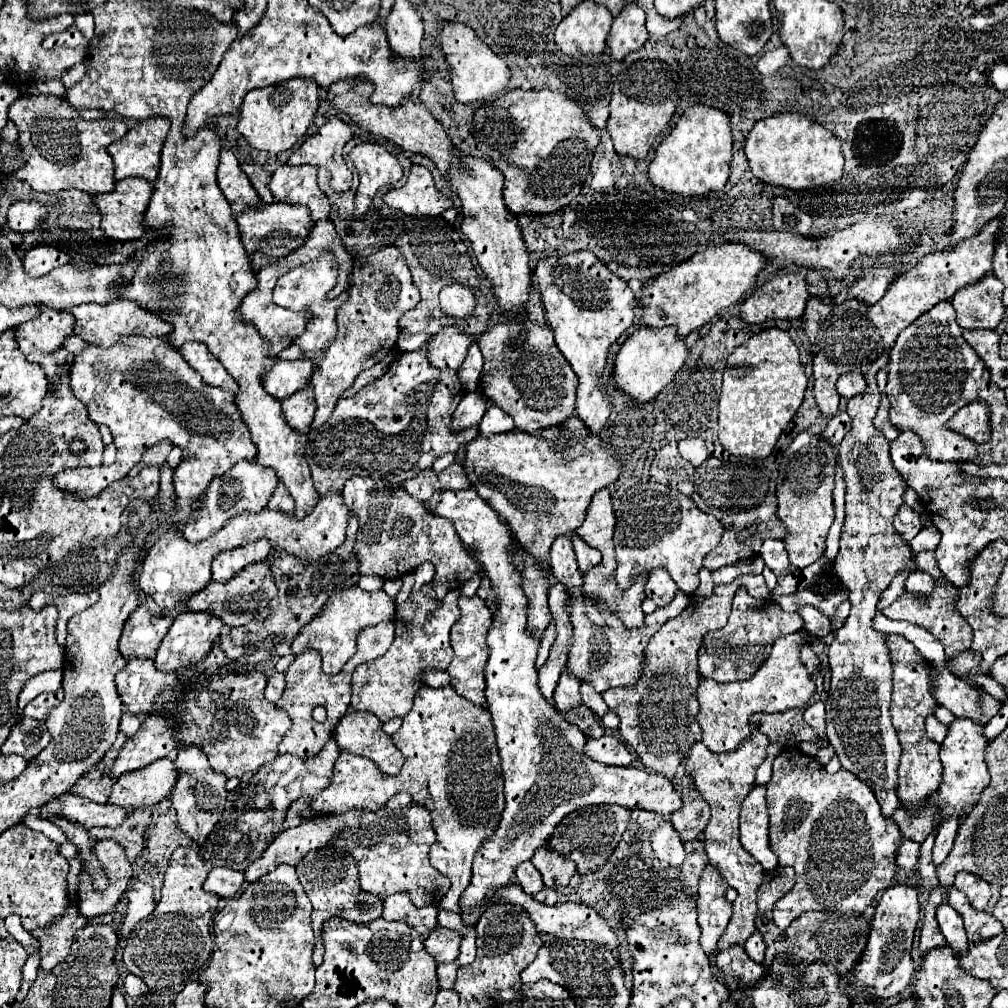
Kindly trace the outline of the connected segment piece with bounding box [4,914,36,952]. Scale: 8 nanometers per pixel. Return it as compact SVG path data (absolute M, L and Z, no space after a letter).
M10 914L4 922L6 922L6 930L8 930L16 940L20 940L22 944L26 944L28 952L32 950L32 946L36 946L36 938L34 938L32 934L28 934L28 932L22 928L18 914Z

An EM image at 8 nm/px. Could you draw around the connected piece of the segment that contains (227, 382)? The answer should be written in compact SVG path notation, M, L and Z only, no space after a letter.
M186 342L180 346L178 350L184 360L196 370L200 372L200 376L204 378L206 384L210 386L220 386L224 390L236 392L238 384L234 382L234 378L226 372L226 368L222 366L222 362L206 348L206 344L200 342Z

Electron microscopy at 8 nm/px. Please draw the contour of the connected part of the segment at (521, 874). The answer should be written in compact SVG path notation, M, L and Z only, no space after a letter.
M522 862L522 864L516 868L516 878L518 878L518 884L524 888L526 894L536 894L538 890L544 888L542 876L540 876L540 872L534 868L532 862Z

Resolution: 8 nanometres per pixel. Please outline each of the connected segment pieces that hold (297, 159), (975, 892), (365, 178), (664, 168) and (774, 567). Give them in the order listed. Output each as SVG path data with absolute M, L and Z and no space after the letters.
M332 118L322 128L318 128L318 132L312 134L298 150L292 152L288 164L324 166L332 172L334 190L344 192L352 184L352 172L342 156L342 148L350 138L352 138L352 128L344 120Z
M958 872L956 880L954 880L954 886L968 896L970 904L976 910L984 910L984 906L990 900L990 884L986 880L982 880L980 876L976 876L976 874Z
M372 142L354 146L348 156L360 176L360 186L354 198L354 216L362 218L368 212L368 206L378 188L382 188L384 184L394 184L402 178L402 166L394 154L390 154L384 146Z
M706 104L690 106L664 142L656 148L656 156L650 162L648 176L654 186L680 196L702 196L722 190L730 176L732 160L732 128L730 116L718 108Z
M764 540L760 556L764 558L766 566L774 572L774 574L784 574L790 566L788 562L788 552L784 548L782 540Z

